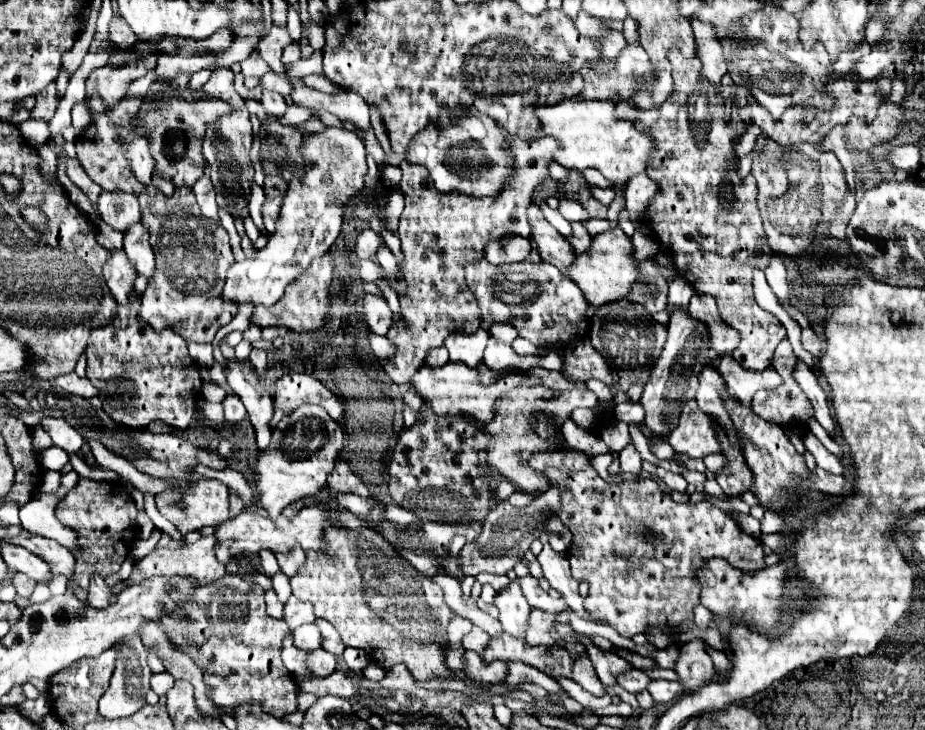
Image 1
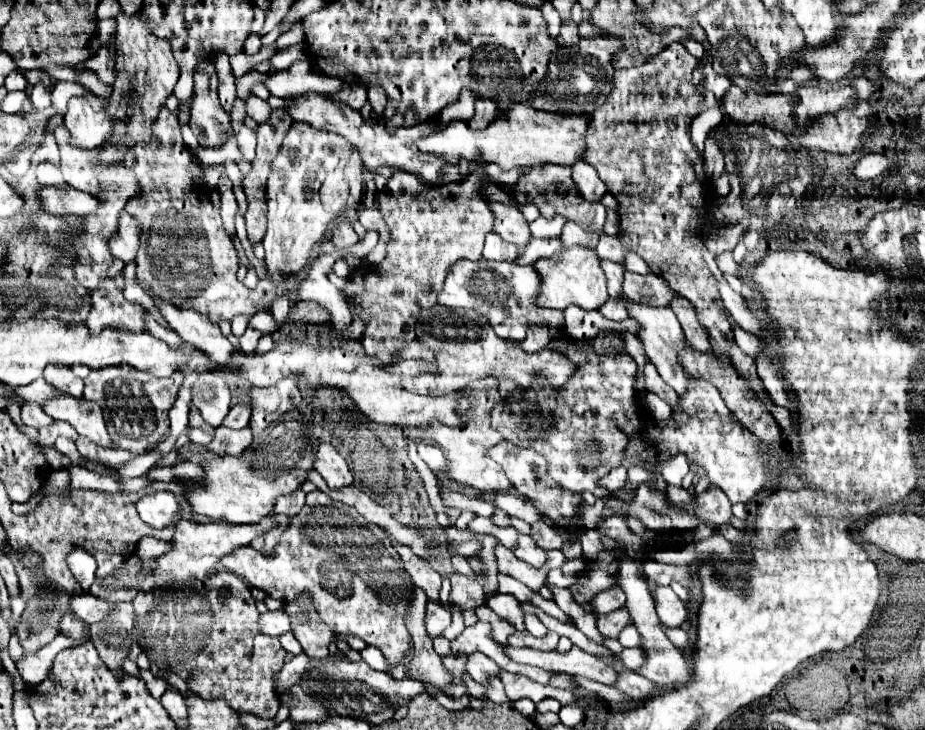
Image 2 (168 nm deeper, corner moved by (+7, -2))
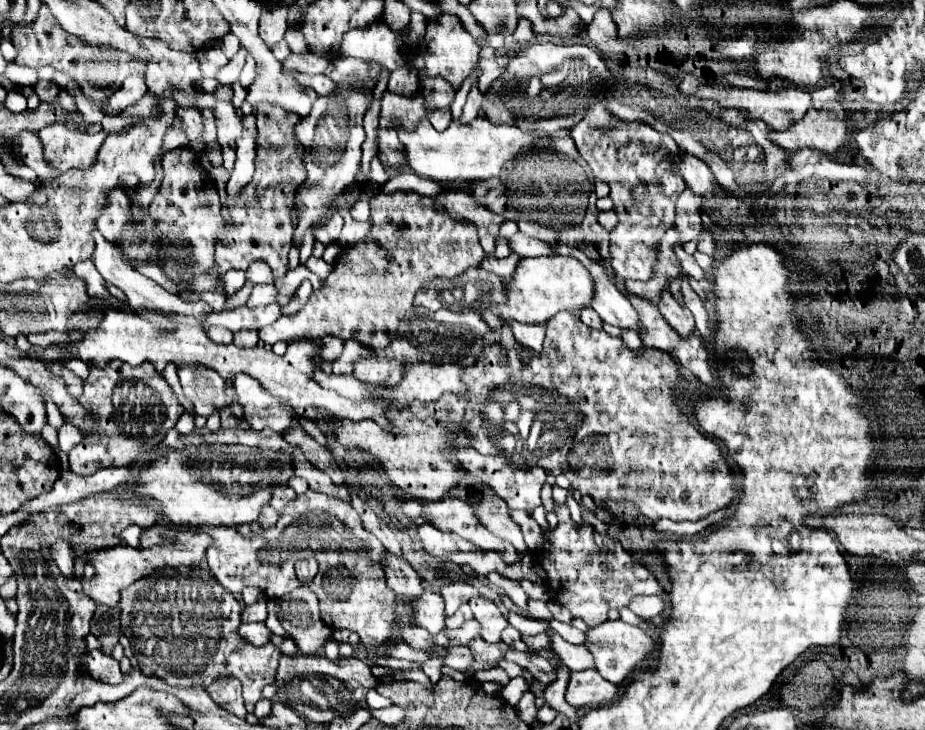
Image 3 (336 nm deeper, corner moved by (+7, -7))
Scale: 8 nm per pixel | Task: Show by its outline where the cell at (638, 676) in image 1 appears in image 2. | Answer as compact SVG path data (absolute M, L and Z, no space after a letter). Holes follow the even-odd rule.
M505 646L505 654L519 662L519 664L531 664L537 668L543 668L545 672L555 674L573 674L573 676L585 676L603 684L611 684L617 678L617 672L609 666L605 666L601 660L593 658L593 654L583 652L581 648L573 646L569 652L543 652L535 648L513 648Z

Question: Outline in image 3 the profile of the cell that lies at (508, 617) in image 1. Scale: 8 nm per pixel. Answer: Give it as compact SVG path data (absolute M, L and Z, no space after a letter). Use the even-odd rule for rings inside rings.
M475 597L469 601L473 615L477 619L477 623L481 625L481 637L489 643L497 643L501 641L501 631L509 625L507 619L501 615L499 607L483 597Z

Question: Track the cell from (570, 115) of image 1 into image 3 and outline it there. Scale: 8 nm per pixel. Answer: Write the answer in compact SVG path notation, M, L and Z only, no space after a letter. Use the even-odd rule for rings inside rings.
M479 115L471 125L451 121L445 131L433 129L429 121L421 121L415 133L399 131L401 147L407 153L409 165L421 177L429 177L433 181L477 181L499 177L505 163L515 159L525 145L533 145L535 139L541 139L535 131L523 131L517 125L507 123L491 123L485 115Z

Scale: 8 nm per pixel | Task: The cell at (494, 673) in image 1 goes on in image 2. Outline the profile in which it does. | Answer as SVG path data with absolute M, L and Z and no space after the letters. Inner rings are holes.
M459 653L445 656L442 659L443 666L452 676L452 682L456 682L453 684L461 682L461 676L465 671L466 662L467 656Z

